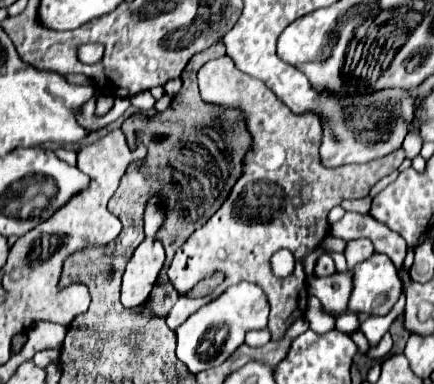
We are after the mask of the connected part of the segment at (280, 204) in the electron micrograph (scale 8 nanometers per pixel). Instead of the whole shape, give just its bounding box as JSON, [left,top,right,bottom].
[167,56,405,340]

